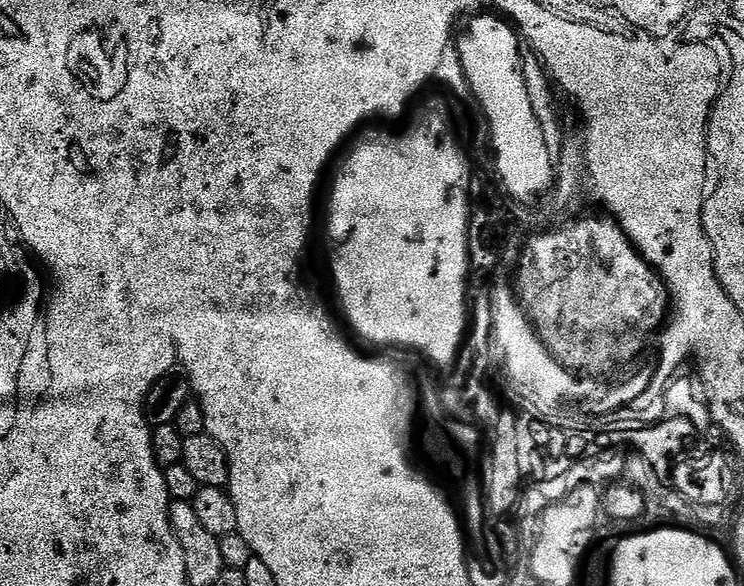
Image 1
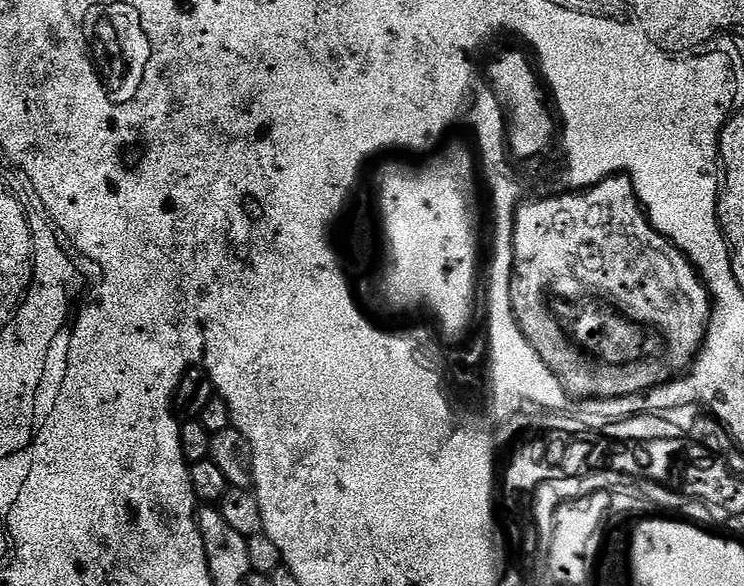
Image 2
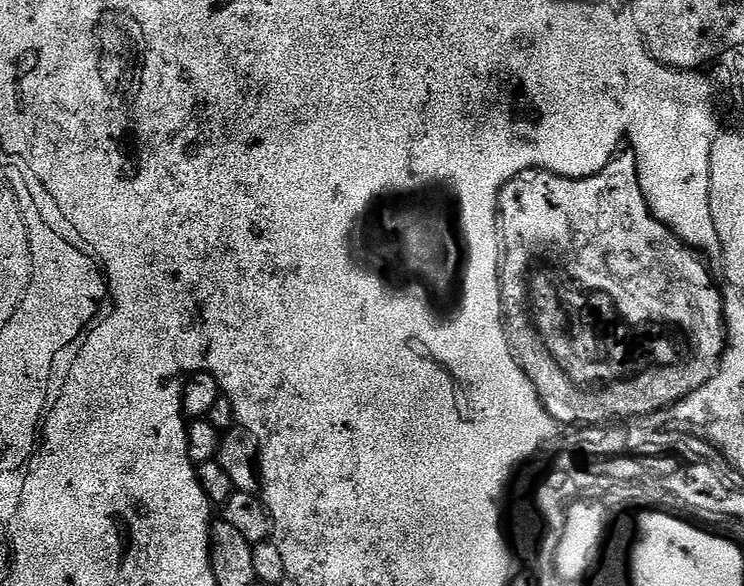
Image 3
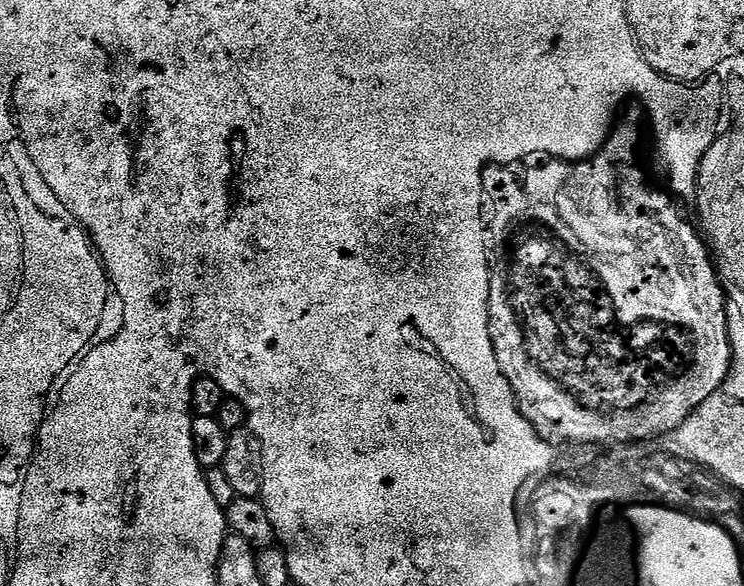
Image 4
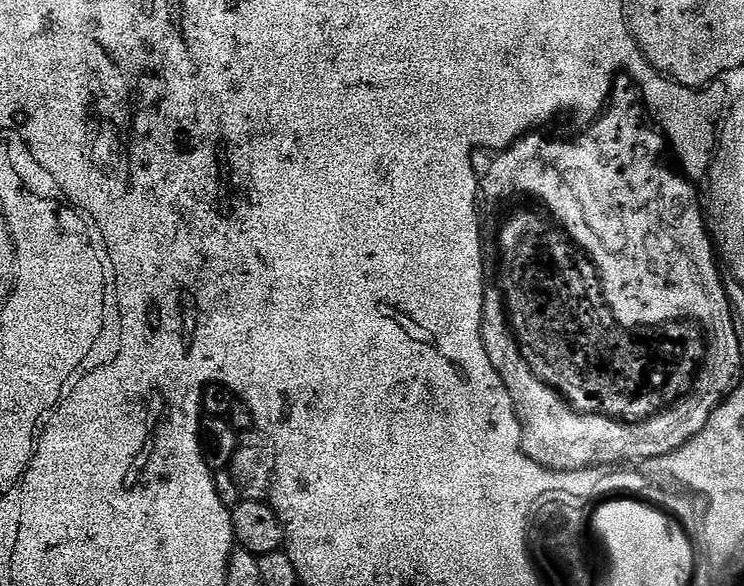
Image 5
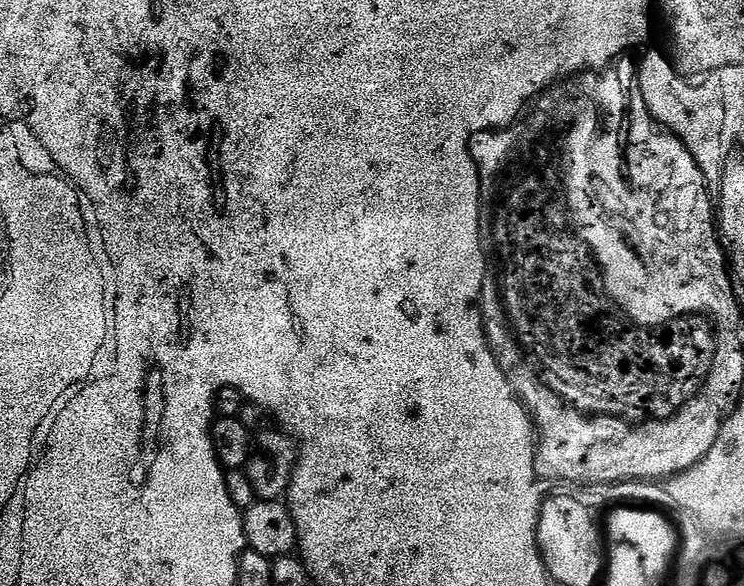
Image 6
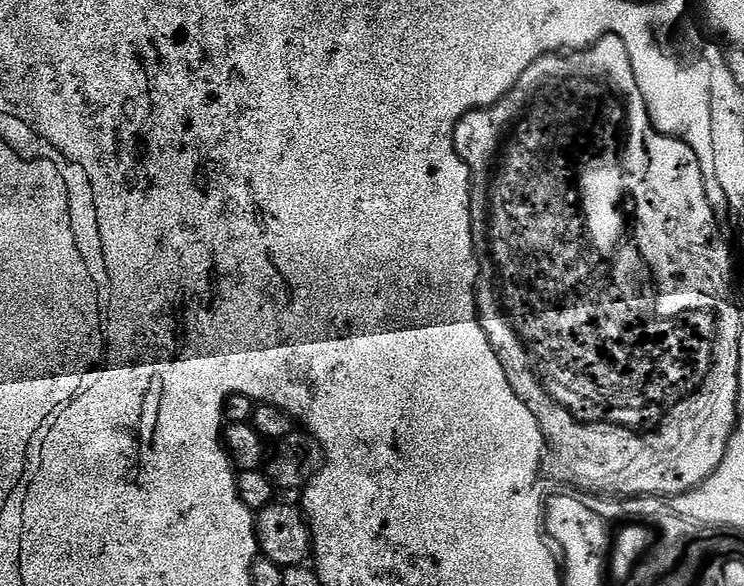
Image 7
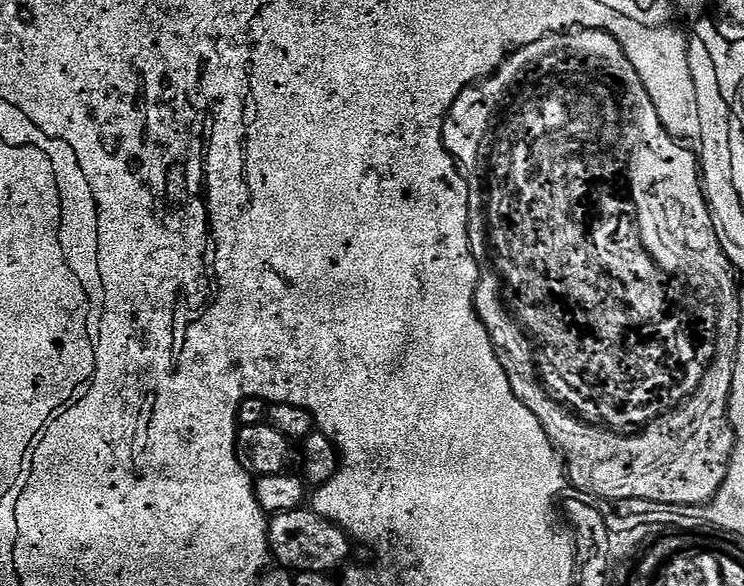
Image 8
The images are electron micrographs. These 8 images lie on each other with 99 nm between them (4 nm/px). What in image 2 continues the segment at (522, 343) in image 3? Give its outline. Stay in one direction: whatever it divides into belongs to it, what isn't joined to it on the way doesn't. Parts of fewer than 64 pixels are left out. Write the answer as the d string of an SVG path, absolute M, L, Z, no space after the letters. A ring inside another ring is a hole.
M627 174L607 176L591 188L583 192L565 192L563 194L545 195L545 200L528 198L515 209L514 222L514 264L510 269L506 294L510 311L515 314L512 324L516 324L516 332L520 332L520 340L534 347L540 364L548 368L548 376L556 380L556 388L564 396L564 408L548 408L548 404L532 402L532 410L526 416L528 422L528 440L548 446L554 438L584 434L584 432L608 432L608 422L612 418L612 410L604 410L609 406L638 406L647 401L644 393L658 384L668 381L674 374L689 369L700 353L707 326L712 318L713 303L703 281L680 249L674 247L665 236L652 236L648 232L651 224L636 197L631 178ZM548 291L557 292L568 300L576 300L579 296L597 296L600 302L613 300L630 321L626 324L608 324L608 332L600 333L599 303L588 304L576 312L572 320L572 336L588 352L597 352L604 360L628 360L639 356L644 344L640 341L641 324L656 324L659 330L668 332L668 340L672 340L672 350L666 358L653 360L647 355L642 360L632 360L622 364L603 364L598 357L587 360L576 349L576 344L568 340L562 332L559 322L547 316L548 308L544 295Z

